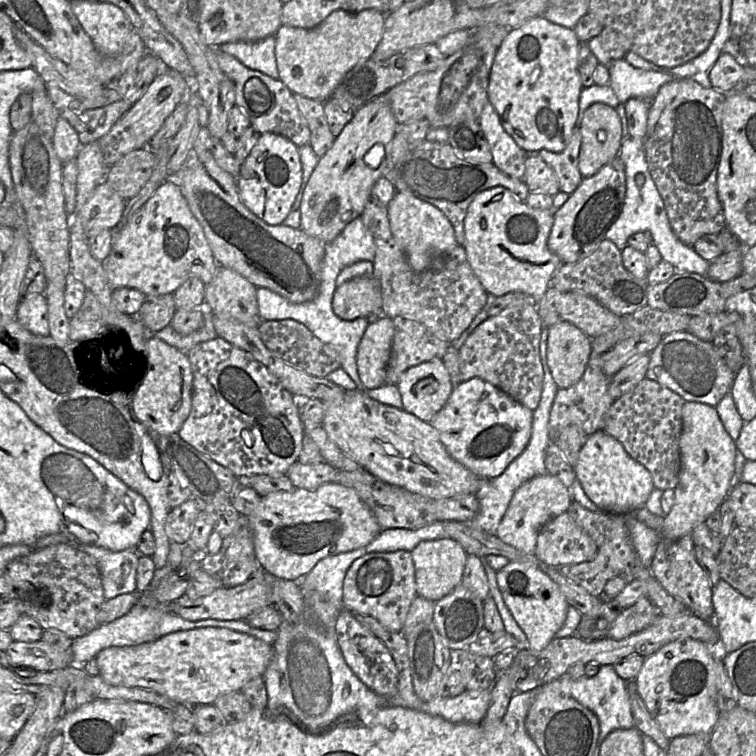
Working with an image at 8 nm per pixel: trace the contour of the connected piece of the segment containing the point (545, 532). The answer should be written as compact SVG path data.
M564 512L540 529L534 555L542 565L559 568L590 561L596 556L597 550L593 539Z

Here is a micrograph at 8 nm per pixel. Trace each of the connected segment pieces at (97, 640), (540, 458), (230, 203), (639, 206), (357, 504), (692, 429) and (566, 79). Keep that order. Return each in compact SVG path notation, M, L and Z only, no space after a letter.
M136 604L133 608L123 617L112 621L108 624L99 625L96 629L90 633L78 637L73 640L71 645L72 651L72 664L71 665L84 665L91 658L94 658L100 651L109 647L125 647L134 646L146 642L152 642L158 638L161 638L167 634L184 631L193 628L200 627L219 627L228 628L241 633L246 633L255 638L258 638L267 644L273 645L278 632L272 630L263 630L252 627L246 620L217 620L217 619L205 619L199 621L189 621L182 619L180 616L170 612L166 605L149 605L141 606Z
M543 327L540 335L539 355L543 368L543 384L539 404L533 411L530 440L524 451L516 457L499 476L486 480L480 490L475 494L479 501L479 511L476 516L470 521L461 521L469 522L471 526L489 534L496 534L497 528L508 509L515 491L526 481L548 473L545 467L545 453L550 442L549 418L551 407L558 391L558 387L547 364L546 351L548 331L548 328Z
M192 149L190 150L190 156L186 159L186 161L183 163L182 167L173 175L168 176L168 181L175 183L179 188L184 196L185 200L187 201L187 204L194 215L194 217L197 219L199 224L201 225L205 238L207 240L207 243L211 249L212 255L214 257L214 260L216 261L217 265L220 268L228 268L231 269L241 276L243 276L245 279L247 279L251 284L253 284L256 288L266 288L274 293L277 293L281 295L282 297L286 298L292 303L303 303L312 300L318 291L319 282L320 282L320 266L322 259L324 257L325 252L325 242L322 240L310 236L303 232L301 229L294 229L288 226L285 226L284 224L279 225L269 225L266 222L264 222L262 219L255 216L241 201L238 188L237 188L237 181L236 179L229 174L228 172L221 169L214 157L211 151L206 152L199 152L199 155L192 154Z
M644 139L624 140L617 157L625 168L626 194L623 208L605 233L605 239L613 242L622 251L631 235L648 231L652 235L652 244L658 249L662 259L673 265L675 273L697 273L707 276L710 262L701 258L692 247L682 243L671 229L663 200L648 170Z
M329 482L316 489L294 488L277 491L261 497L256 509L247 516L253 533L254 553L259 566L272 575L299 581L316 563L331 555L355 550L370 543L382 530L372 511L359 498L355 490Z
M685 401L682 407L682 432L679 440L681 470L673 489L674 505L665 515L661 537L677 540L691 534L726 499L735 484L736 443L724 428L715 407Z
M539 16L512 29L497 48L489 75L487 99L497 112L504 130L528 154L542 149L559 153L570 140L583 89L578 73L579 47L580 41L574 29L554 24Z

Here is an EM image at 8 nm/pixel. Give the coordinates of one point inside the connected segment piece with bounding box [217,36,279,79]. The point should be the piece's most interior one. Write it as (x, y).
(260, 55)

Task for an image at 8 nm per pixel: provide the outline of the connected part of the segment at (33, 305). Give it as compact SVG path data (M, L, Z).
M44 293L31 295L20 301L15 319L31 333L39 336L48 336L47 307L47 299Z

